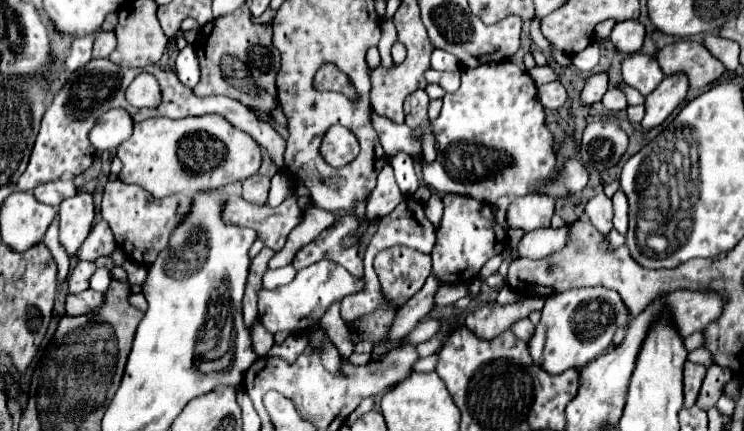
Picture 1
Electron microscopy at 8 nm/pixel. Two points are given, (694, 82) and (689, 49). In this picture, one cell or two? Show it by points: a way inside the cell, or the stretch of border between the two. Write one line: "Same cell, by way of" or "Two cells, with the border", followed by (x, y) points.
Same cell, by way of (693, 63)

